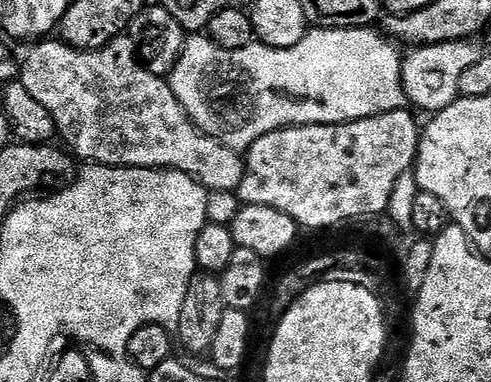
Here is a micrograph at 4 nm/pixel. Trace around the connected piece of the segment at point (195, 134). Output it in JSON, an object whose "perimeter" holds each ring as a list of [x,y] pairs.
{"perimeter":[[[130,35],[118,36],[116,40],[106,44],[104,48],[98,48],[92,52],[78,52],[77,49],[70,48],[68,44],[63,43],[58,38],[44,38],[32,43],[28,48],[31,49],[28,50],[27,57],[22,57],[21,60],[21,83],[25,86],[25,90],[29,90],[29,94],[33,94],[33,98],[37,98],[37,102],[41,102],[41,106],[45,106],[45,110],[49,110],[55,123],[56,133],[61,137],[61,140],[63,136],[64,142],[83,159],[83,162],[104,164],[110,168],[157,168],[160,170],[172,168],[175,172],[184,172],[185,175],[192,176],[199,183],[196,185],[202,186],[207,192],[216,192],[217,190],[235,192],[239,188],[245,167],[244,157],[236,149],[228,148],[223,141],[215,139],[214,135],[196,128],[195,121],[179,105],[179,99],[173,94],[170,83],[162,76],[154,76],[148,68],[143,67]]]}

